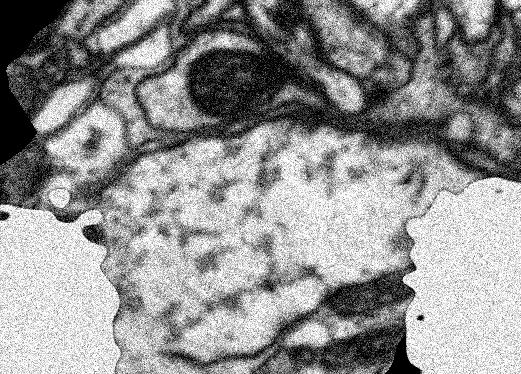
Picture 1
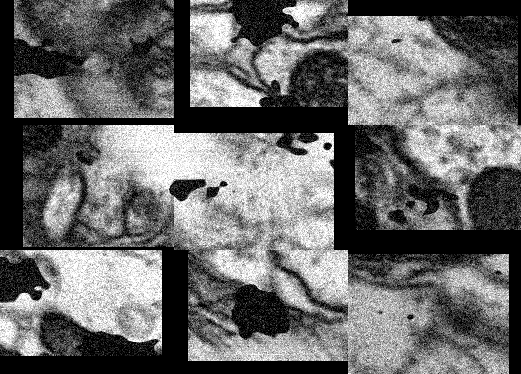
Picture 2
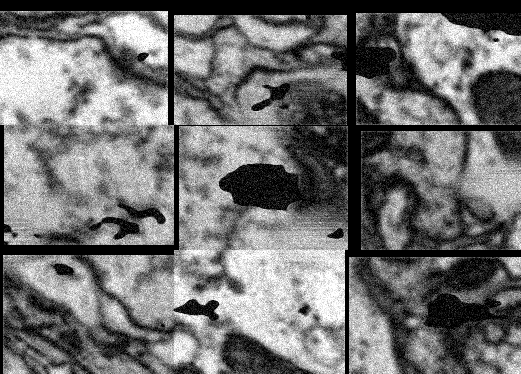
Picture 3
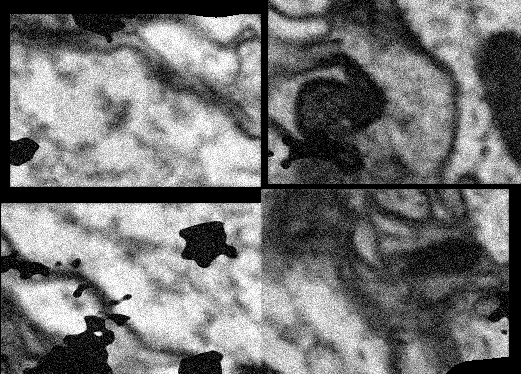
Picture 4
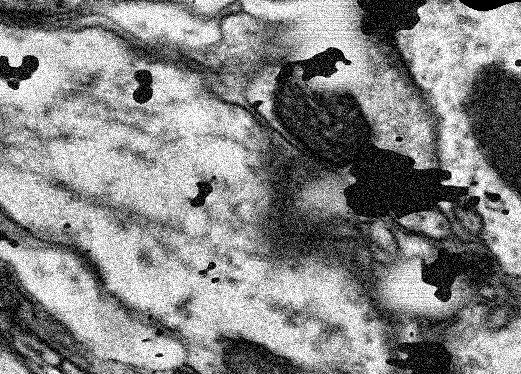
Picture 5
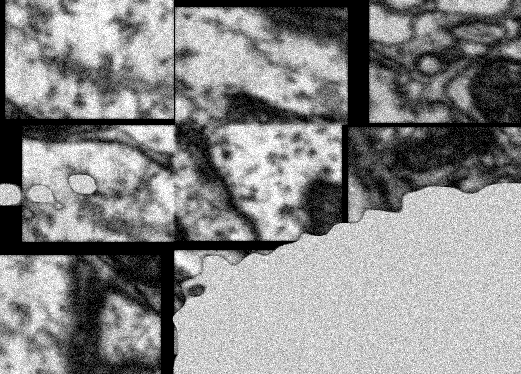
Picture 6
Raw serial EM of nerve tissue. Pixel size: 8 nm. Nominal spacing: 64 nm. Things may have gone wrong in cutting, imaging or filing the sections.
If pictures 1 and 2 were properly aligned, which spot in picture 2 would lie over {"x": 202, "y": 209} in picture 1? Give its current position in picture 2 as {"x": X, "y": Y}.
{"x": 375, "y": 65}

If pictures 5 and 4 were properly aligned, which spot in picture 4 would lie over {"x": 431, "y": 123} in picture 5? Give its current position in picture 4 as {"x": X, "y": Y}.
{"x": 446, "y": 90}

